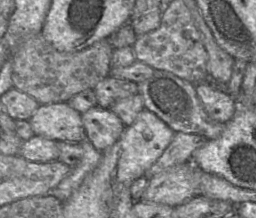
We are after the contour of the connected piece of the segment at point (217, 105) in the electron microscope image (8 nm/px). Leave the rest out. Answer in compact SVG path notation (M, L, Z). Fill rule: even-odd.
M209 82L196 84L195 89L202 107L211 119L226 123L233 118L237 102L226 91Z

